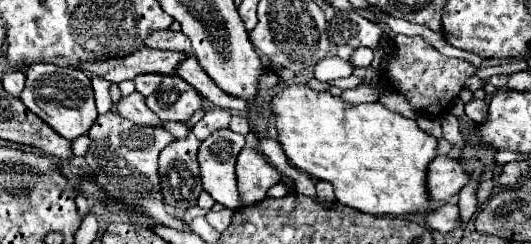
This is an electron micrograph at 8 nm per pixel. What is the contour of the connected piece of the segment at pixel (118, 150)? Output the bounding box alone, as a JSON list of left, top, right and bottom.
[86,112,184,228]

